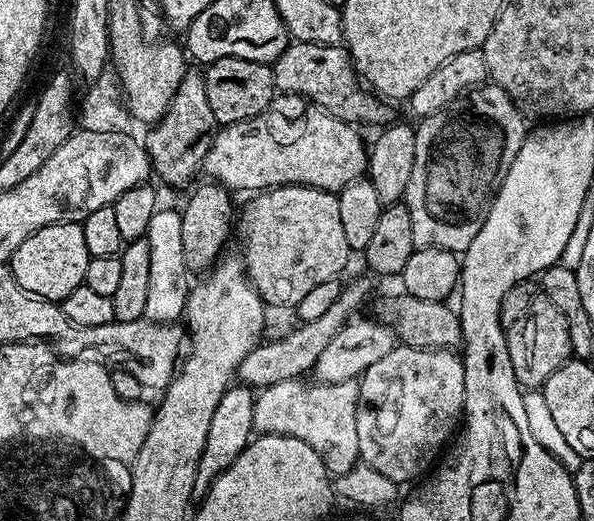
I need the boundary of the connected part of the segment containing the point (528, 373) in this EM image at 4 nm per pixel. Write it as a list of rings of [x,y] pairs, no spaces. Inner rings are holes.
[[[542,294],[537,295],[530,310],[518,322],[507,329],[510,346],[510,363],[514,366],[516,380],[525,389],[539,389],[572,356],[570,344],[570,326],[566,326],[566,318],[562,318],[562,310],[554,306]]]

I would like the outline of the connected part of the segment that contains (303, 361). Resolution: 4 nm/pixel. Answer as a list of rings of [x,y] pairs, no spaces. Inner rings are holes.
[[[352,280],[349,284],[345,283],[338,294],[338,302],[334,302],[334,306],[330,306],[330,310],[326,310],[322,318],[305,320],[299,325],[301,328],[296,328],[277,340],[265,339],[257,344],[254,350],[250,350],[250,354],[246,354],[246,358],[242,358],[240,363],[239,383],[245,388],[259,390],[266,386],[274,386],[278,382],[307,377],[307,372],[309,375],[315,369],[322,350],[326,350],[326,345],[333,340],[334,334],[338,334],[338,330],[342,330],[342,326],[346,326],[349,320],[359,313],[356,311],[367,302],[371,292],[372,284],[368,280]]]

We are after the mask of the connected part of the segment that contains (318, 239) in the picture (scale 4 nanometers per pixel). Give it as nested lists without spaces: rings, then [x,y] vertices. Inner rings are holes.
[[[286,184],[261,191],[249,200],[252,201],[238,212],[238,236],[240,232],[248,282],[256,288],[256,293],[265,305],[277,304],[280,308],[291,309],[302,302],[302,298],[306,298],[307,292],[314,290],[314,286],[335,280],[341,275],[339,272],[348,264],[350,249],[342,230],[342,218],[338,214],[337,193],[310,188],[307,184]]]

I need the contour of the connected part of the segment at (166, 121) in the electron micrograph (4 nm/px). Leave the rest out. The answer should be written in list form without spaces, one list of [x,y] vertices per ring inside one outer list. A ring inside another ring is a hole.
[[[185,71],[182,82],[178,82],[178,90],[174,90],[174,98],[170,98],[166,114],[157,124],[147,129],[148,137],[143,137],[142,140],[152,163],[155,179],[160,179],[172,188],[180,188],[188,183],[191,185],[197,179],[196,172],[198,176],[204,167],[204,159],[217,131],[216,119],[210,110],[210,102],[206,99],[203,71]]]

